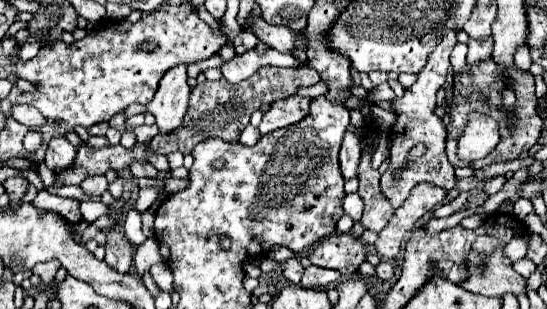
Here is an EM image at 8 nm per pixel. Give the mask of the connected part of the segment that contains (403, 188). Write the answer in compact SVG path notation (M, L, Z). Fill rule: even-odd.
M446 32L446 36L440 40L440 44L434 48L434 52L430 52L430 58L426 60L426 66L422 68L422 72L418 72L418 80L404 92L402 98L396 98L392 102L396 116L398 116L398 124L390 132L389 168L380 178L382 193L390 200L392 208L398 208L408 198L410 190L420 182L432 182L432 184L444 188L446 192L450 192L456 184L454 166L446 158L446 126L444 126L442 118L432 114L436 108L436 92L446 82L446 74L450 68L448 58L450 58L450 52L454 46L456 46L456 32ZM418 142L426 144L424 156L420 158L420 162L414 162L403 169L404 158L408 158L410 148L416 146ZM397 169L403 169L403 171L400 177L394 180L392 171Z

